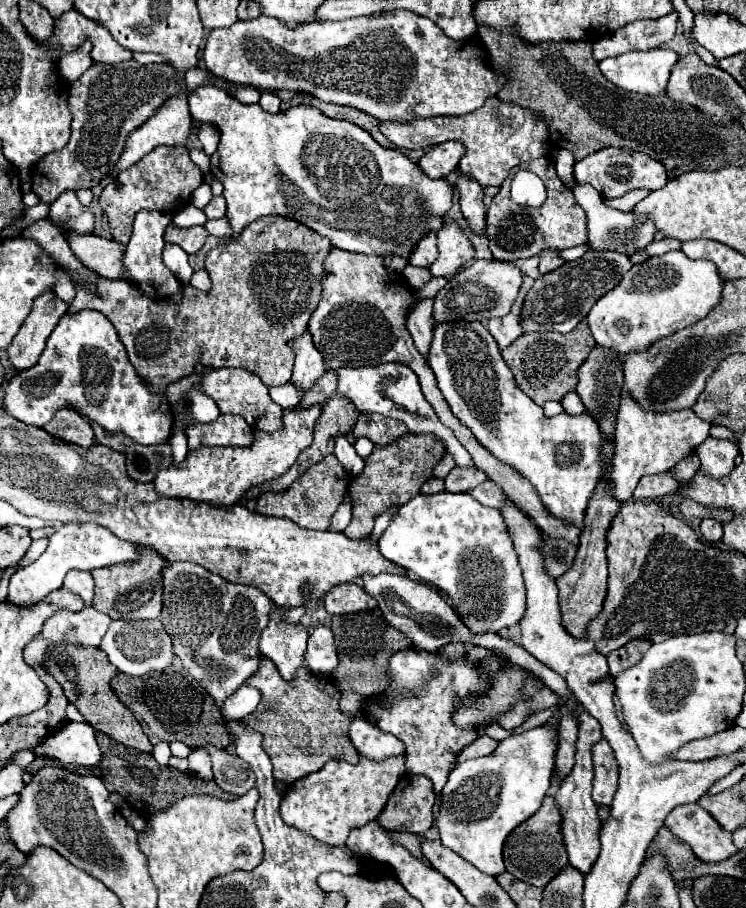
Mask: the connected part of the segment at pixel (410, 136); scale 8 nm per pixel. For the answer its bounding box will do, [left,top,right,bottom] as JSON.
[378,96,548,186]

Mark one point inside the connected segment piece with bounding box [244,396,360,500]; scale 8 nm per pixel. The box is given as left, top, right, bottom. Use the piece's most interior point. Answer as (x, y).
(339, 415)

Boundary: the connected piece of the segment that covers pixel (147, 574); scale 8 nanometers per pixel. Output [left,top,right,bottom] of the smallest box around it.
[92,544,168,620]

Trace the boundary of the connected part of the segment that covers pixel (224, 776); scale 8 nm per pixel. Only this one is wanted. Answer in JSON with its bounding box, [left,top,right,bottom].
[204,746,254,796]

